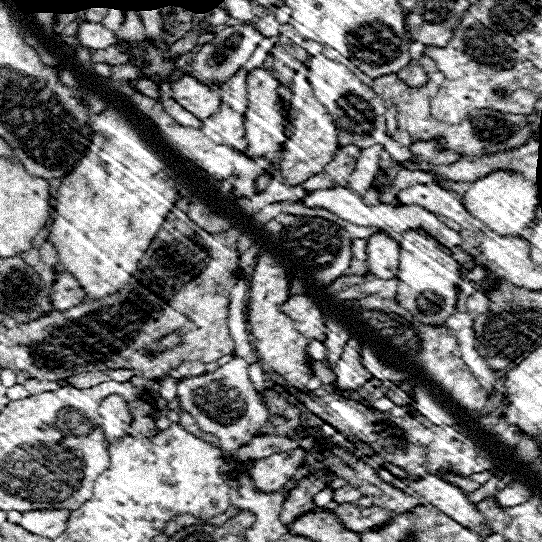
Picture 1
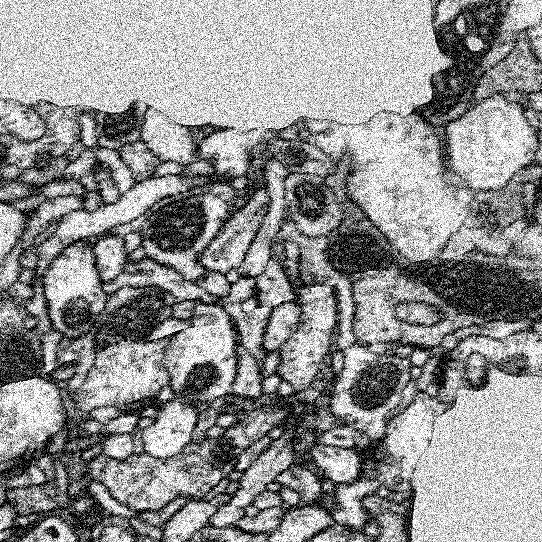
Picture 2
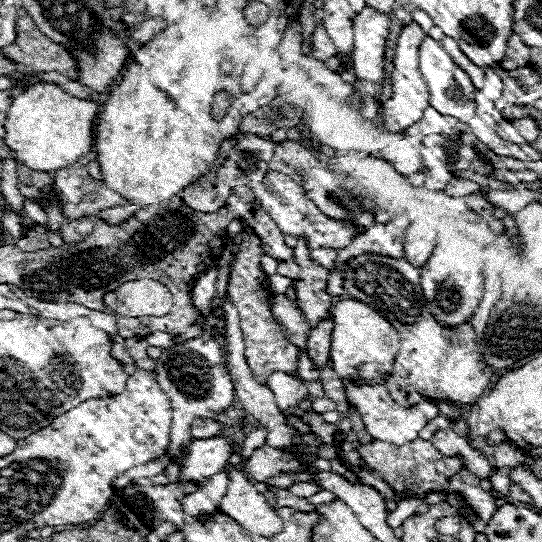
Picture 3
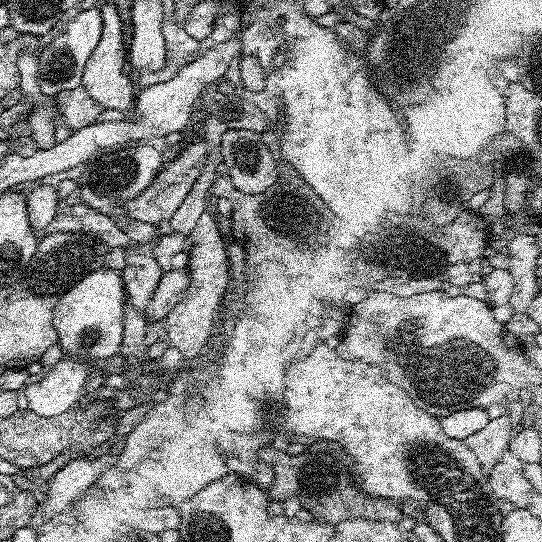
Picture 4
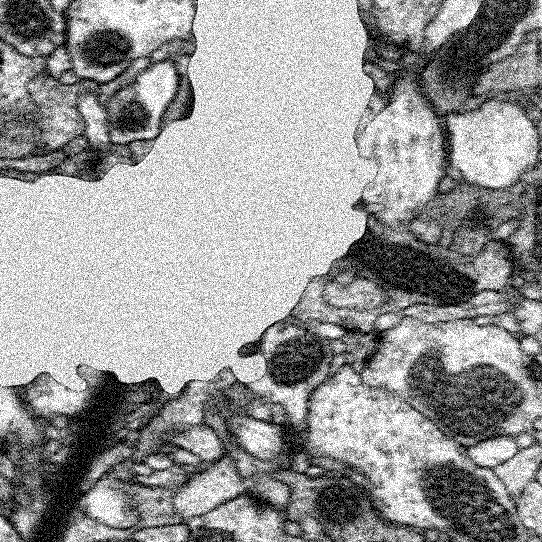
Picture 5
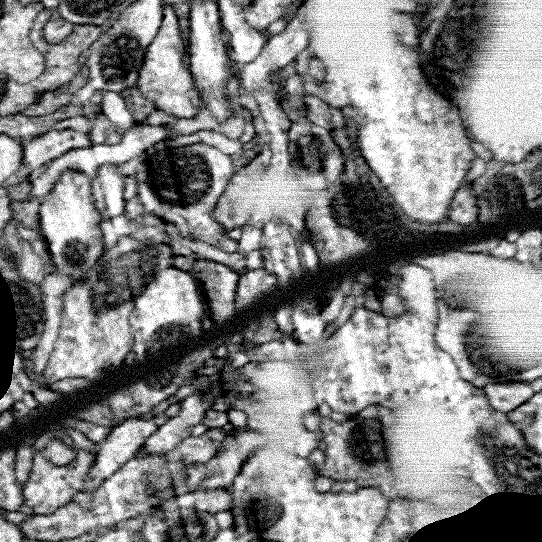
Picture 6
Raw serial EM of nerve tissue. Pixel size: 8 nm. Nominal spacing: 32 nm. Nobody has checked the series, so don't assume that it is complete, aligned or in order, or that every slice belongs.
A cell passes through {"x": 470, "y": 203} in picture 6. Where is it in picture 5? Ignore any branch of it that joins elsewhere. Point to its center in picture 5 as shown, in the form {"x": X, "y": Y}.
{"x": 429, "y": 232}

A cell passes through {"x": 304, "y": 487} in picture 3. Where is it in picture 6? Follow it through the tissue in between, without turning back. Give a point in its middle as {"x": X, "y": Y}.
{"x": 213, "y": 420}

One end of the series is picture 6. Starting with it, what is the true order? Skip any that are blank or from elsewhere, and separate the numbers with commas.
6, 1, 2, 4, 5, 3

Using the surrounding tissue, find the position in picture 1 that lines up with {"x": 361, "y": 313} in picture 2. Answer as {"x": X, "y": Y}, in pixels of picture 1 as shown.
{"x": 221, "y": 329}

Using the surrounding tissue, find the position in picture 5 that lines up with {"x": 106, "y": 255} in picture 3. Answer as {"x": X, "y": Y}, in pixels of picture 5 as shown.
{"x": 393, "y": 253}

